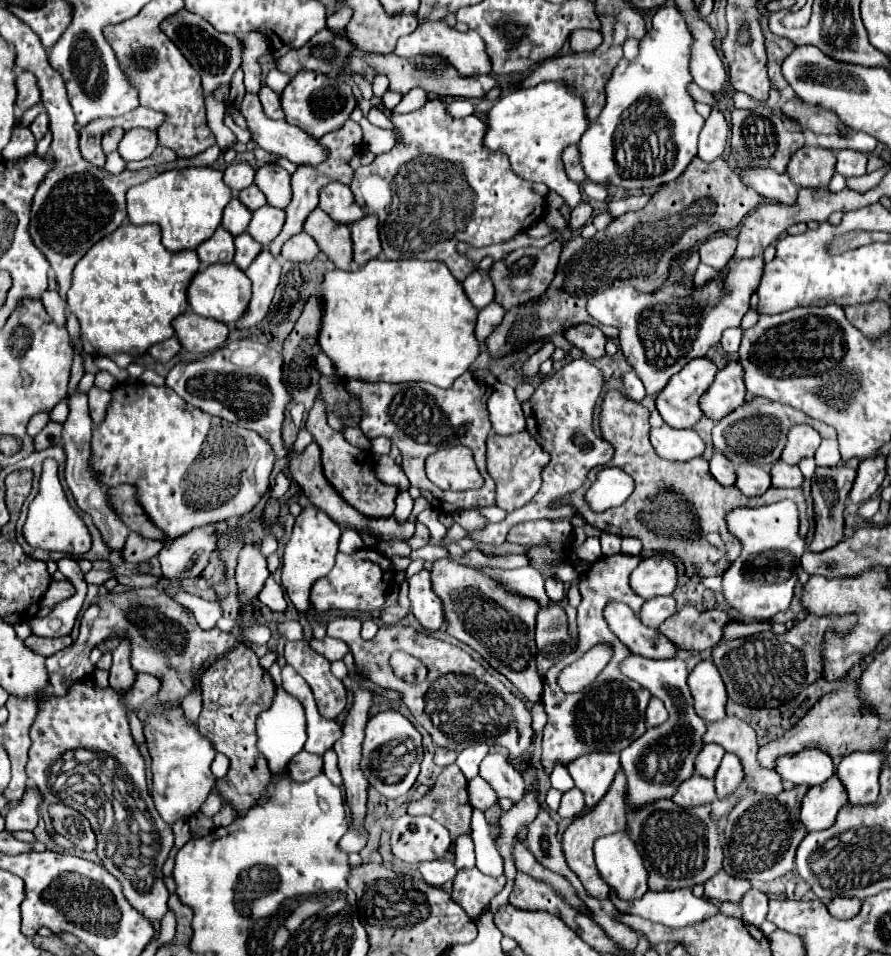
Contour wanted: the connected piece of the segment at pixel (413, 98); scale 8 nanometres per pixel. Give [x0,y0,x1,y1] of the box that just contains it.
[392,88,428,114]

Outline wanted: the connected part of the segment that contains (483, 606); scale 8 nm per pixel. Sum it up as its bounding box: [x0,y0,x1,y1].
[432,558,542,702]

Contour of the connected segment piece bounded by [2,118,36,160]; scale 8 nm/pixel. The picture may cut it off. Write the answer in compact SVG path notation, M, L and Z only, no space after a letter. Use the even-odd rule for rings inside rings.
M16 118L16 126L12 130L12 140L8 142L8 146L4 148L2 156L4 160L16 160L16 158L24 158L28 154L32 154L36 150L36 140L30 132L30 128L26 126L18 126L18 118Z

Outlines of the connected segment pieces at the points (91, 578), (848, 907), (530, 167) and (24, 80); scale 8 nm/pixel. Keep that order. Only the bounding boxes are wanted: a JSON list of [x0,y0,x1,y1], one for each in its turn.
[[82,568,114,584],[828,898,862,918],[484,82,588,208],[16,72,40,110]]

